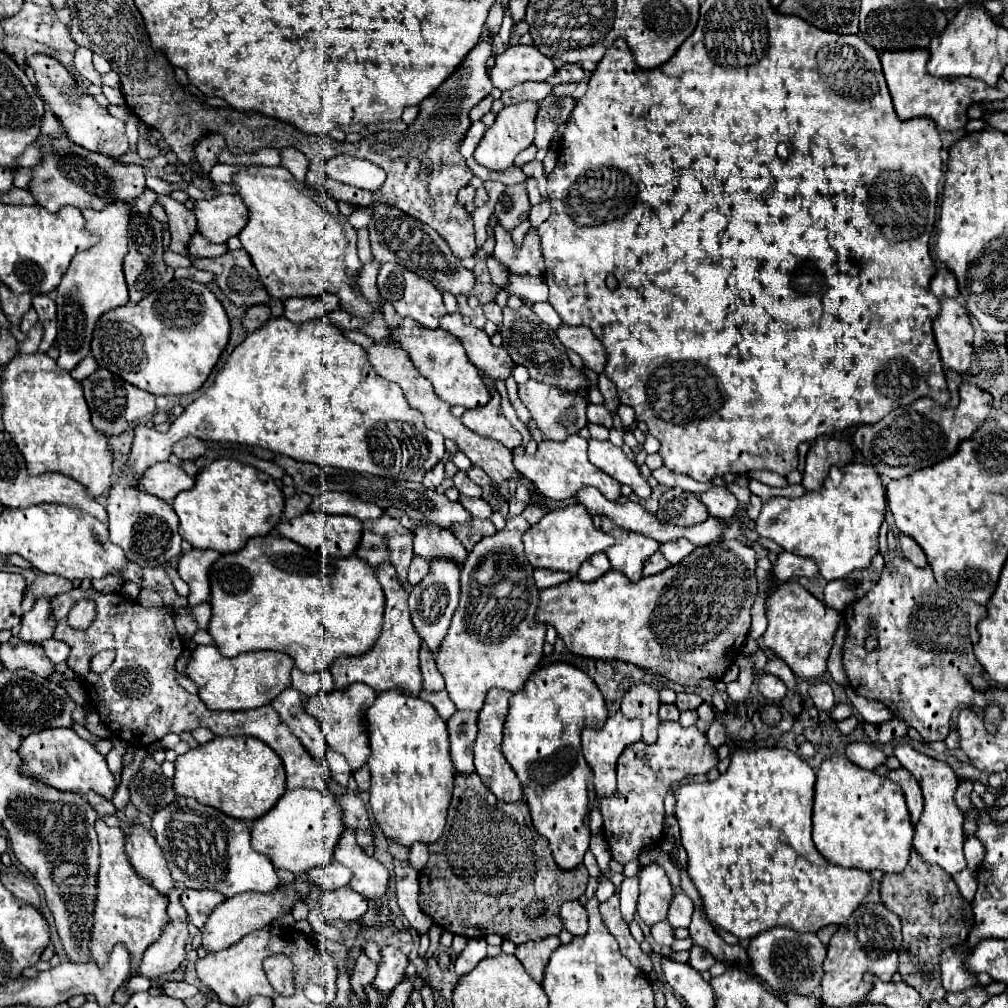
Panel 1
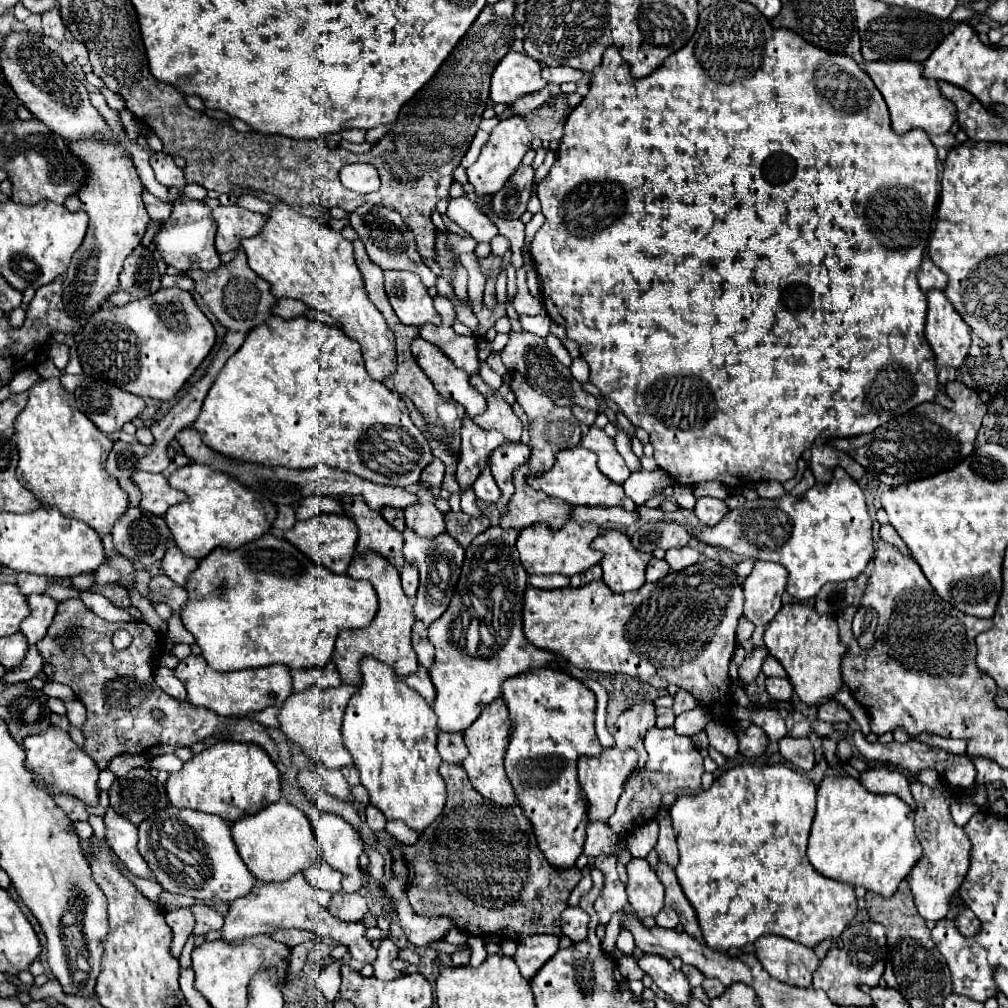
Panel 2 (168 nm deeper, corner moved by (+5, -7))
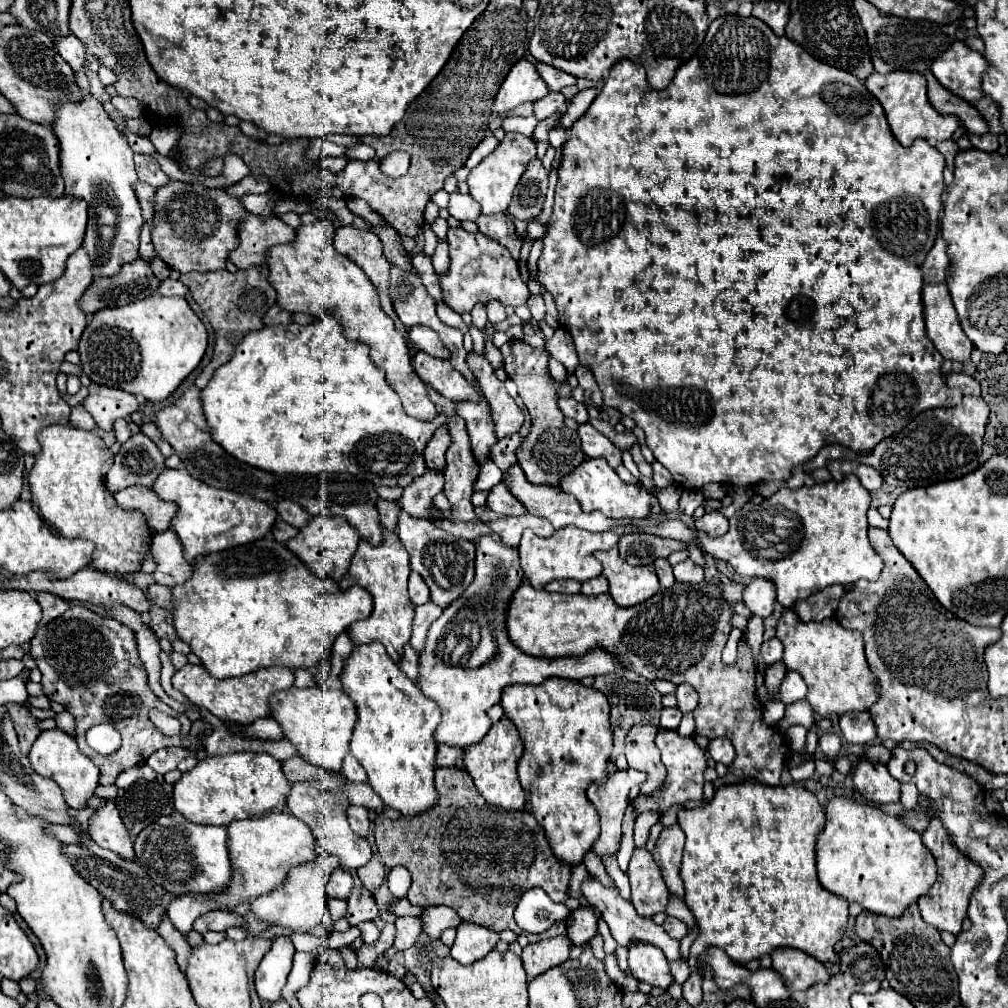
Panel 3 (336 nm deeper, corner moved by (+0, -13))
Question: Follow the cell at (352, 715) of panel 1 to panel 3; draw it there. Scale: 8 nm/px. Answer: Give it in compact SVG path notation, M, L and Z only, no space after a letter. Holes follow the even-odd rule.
M290 687L272 695L272 717L282 725L284 737L298 749L300 757L312 765L324 767L332 773L342 771L342 761L348 753L350 735L356 723L356 705L342 689L326 687Z

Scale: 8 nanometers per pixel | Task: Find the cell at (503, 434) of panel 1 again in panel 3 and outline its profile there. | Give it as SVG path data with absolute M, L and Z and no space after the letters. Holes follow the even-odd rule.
M468 353L466 357L470 371L474 373L476 383L482 389L484 399L490 405L492 411L492 421L494 421L494 431L498 439L504 439L508 435L514 435L520 431L522 423L524 423L524 413L522 409L516 405L516 401L506 393L504 383L500 379L496 379L494 369L490 367L490 363L486 361L486 357Z

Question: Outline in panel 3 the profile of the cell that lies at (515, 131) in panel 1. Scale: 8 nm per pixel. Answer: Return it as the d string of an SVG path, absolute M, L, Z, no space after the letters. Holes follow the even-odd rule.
M506 133L506 137L498 143L498 147L488 155L478 167L474 167L468 175L468 187L470 195L480 203L484 215L492 213L504 213L512 201L514 187L518 185L522 173L526 171L528 161L536 157L536 141L532 137L526 137L522 133Z

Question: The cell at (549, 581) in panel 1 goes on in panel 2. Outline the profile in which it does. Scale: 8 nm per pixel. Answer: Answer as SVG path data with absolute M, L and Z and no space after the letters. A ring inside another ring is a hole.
M531 575L529 585L537 589L559 589L569 585L569 577L565 575Z

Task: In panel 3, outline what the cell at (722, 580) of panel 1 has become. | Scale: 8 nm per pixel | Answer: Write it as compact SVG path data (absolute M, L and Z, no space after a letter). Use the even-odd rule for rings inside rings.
M706 581L700 585L674 583L674 587L662 589L660 593L656 593L656 597L650 597L648 601L636 607L620 607L612 601L612 597L608 597L608 593L596 597L586 597L582 593L562 595L562 593L548 593L544 589L538 591L522 583L508 609L508 633L516 647L520 647L524 653L534 657L548 657L548 659L584 657L588 651L604 649L606 653L614 655L626 669L636 671L648 681L666 679L678 685L680 683L692 685L700 695L700 703L694 709L694 719L698 727L696 731L706 737L726 737L732 741L736 749L736 759L728 769L736 777L754 777L756 781L778 785L782 767L790 757L790 747L774 727L768 727L760 721L764 707L756 697L756 687L754 687L756 665L752 653L746 645L746 655L738 657L734 665L724 665L720 657L730 637L730 631L734 627L732 617L734 617L734 609L724 599L722 589Z

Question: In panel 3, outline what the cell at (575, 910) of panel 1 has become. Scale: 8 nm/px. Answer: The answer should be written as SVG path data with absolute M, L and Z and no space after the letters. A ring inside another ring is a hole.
M578 907L566 917L566 927L574 945L586 945L598 931L598 915L592 907Z

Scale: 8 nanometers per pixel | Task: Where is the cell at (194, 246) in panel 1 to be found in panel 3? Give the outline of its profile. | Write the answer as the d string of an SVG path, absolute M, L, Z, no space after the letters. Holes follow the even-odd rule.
M172 181L156 191L156 217L152 229L152 243L156 255L164 259L170 269L178 273L208 273L220 271L226 265L226 257L238 245L236 225L248 213L222 189L206 189L200 183Z

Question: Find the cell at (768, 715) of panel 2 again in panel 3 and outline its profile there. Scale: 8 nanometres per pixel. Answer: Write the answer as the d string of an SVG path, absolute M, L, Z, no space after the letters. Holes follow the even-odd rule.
M796 701L792 705L786 705L786 713L778 723L778 731L784 735L786 729L792 725L802 725L808 729L812 727L812 723L814 723L814 711L808 705L808 701Z

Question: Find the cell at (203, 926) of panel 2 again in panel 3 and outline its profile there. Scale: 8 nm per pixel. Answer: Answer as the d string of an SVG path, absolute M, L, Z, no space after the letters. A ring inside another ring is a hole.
M210 911L202 917L196 919L194 929L198 933L206 933L206 931L226 931L232 925L242 925L242 917L236 913L226 913L226 911Z

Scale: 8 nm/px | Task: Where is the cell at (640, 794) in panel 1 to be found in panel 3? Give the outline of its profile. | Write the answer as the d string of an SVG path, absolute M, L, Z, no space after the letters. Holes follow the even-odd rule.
M666 729L658 731L654 743L660 749L661 760L666 767L667 775L663 786L656 793L638 795L632 801L636 815L646 813L646 811L665 811L672 805L681 805L691 800L698 801L703 797L704 771L706 771L708 763L706 763L702 749L698 747L698 743L692 737L680 737L676 731L666 731Z

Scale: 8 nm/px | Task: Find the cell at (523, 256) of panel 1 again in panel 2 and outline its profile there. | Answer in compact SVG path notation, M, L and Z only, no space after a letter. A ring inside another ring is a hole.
M465 195L457 199L449 199L447 217L455 221L461 229L465 229L475 241L491 241L497 235L497 227L491 223L491 219L477 209L477 205L467 199Z

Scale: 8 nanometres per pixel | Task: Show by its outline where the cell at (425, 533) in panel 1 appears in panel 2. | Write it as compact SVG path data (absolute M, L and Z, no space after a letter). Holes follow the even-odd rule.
M421 483L421 491L417 493L417 497L419 501L403 511L407 527L411 527L421 537L435 537L443 533L445 519L443 513L435 507L435 497L427 483Z

